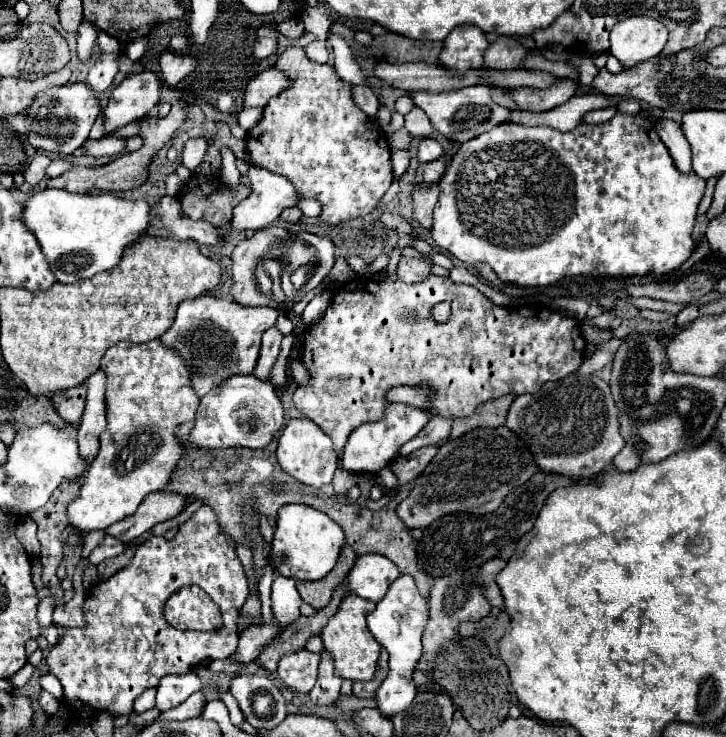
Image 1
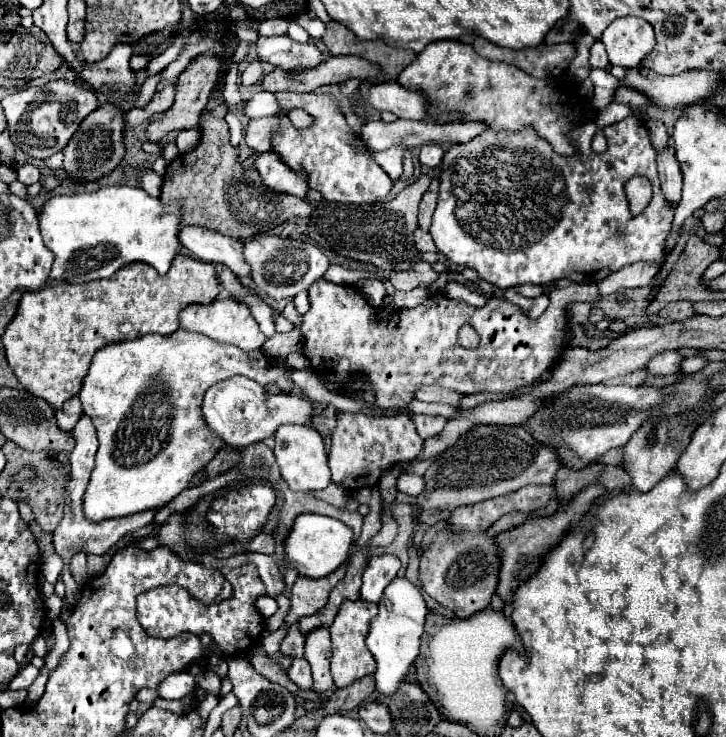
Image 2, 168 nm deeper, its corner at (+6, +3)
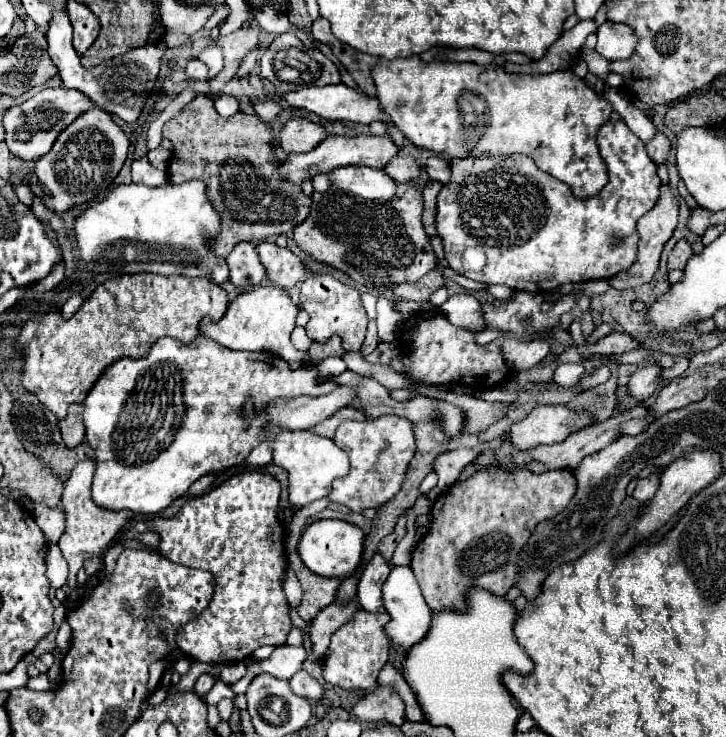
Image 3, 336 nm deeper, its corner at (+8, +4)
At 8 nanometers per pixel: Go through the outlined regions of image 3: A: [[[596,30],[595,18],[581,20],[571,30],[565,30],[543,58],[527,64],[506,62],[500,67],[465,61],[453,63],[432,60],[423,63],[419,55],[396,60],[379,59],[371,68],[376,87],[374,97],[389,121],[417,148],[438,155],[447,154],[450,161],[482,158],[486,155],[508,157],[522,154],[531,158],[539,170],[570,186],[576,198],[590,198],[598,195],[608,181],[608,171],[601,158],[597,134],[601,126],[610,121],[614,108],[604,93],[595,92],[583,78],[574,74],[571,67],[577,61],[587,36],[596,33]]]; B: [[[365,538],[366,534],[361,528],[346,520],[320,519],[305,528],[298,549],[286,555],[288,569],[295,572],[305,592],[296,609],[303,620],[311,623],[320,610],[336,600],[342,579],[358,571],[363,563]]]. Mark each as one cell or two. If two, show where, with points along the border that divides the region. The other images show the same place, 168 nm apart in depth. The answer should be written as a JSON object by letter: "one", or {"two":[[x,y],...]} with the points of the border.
{"A":{"two":[[503,66],[509,72],[528,74],[570,68]]},"B":{"two":[[298,549],[297,555],[300,560],[312,572],[320,576],[339,577],[341,579]]}}

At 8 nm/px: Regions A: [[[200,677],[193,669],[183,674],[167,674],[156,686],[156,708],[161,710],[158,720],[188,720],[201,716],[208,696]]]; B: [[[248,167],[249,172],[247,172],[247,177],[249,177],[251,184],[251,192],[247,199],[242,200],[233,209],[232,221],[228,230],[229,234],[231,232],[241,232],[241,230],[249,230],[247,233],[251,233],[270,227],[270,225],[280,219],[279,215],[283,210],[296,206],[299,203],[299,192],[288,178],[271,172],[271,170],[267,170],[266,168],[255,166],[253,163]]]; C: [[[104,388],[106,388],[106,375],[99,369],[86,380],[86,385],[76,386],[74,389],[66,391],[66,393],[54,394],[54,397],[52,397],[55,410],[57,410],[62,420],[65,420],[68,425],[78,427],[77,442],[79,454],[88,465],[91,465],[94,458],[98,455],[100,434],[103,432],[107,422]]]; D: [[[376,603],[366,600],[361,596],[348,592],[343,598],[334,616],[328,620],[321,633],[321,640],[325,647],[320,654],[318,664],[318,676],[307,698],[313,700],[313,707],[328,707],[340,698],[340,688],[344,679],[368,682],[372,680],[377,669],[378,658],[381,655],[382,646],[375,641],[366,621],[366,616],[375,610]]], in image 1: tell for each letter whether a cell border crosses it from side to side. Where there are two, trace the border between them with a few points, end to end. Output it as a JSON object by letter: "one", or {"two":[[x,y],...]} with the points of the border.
{"A":{"two":[[202,690],[195,691],[184,701],[162,713]]},"B":"one","C":{"two":[[86,384],[85,405],[78,426]]},"D":{"two":[[325,647],[333,660],[333,671],[344,678]]}}

